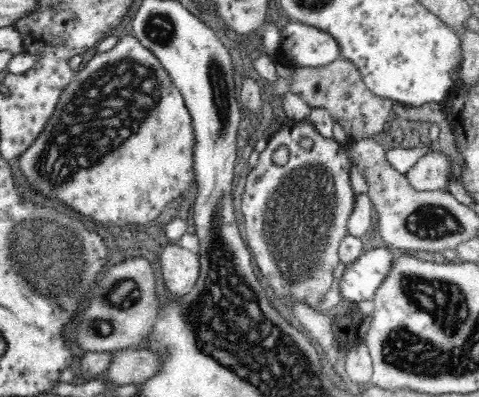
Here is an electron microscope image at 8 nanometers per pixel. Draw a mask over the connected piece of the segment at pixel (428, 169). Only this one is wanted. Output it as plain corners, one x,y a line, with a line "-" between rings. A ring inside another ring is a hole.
435,149
406,172
412,188
418,191
447,191
452,175
452,160

